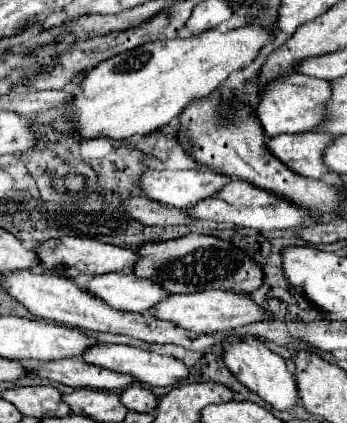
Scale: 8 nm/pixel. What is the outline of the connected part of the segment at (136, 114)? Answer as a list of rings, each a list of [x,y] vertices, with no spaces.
[[[254,23],[226,33],[210,29],[188,39],[158,39],[116,55],[84,75],[82,91],[74,97],[80,117],[72,125],[84,137],[104,135],[118,141],[158,131],[176,119],[188,103],[220,89],[230,73],[246,69],[270,43],[274,43],[274,33]]]

